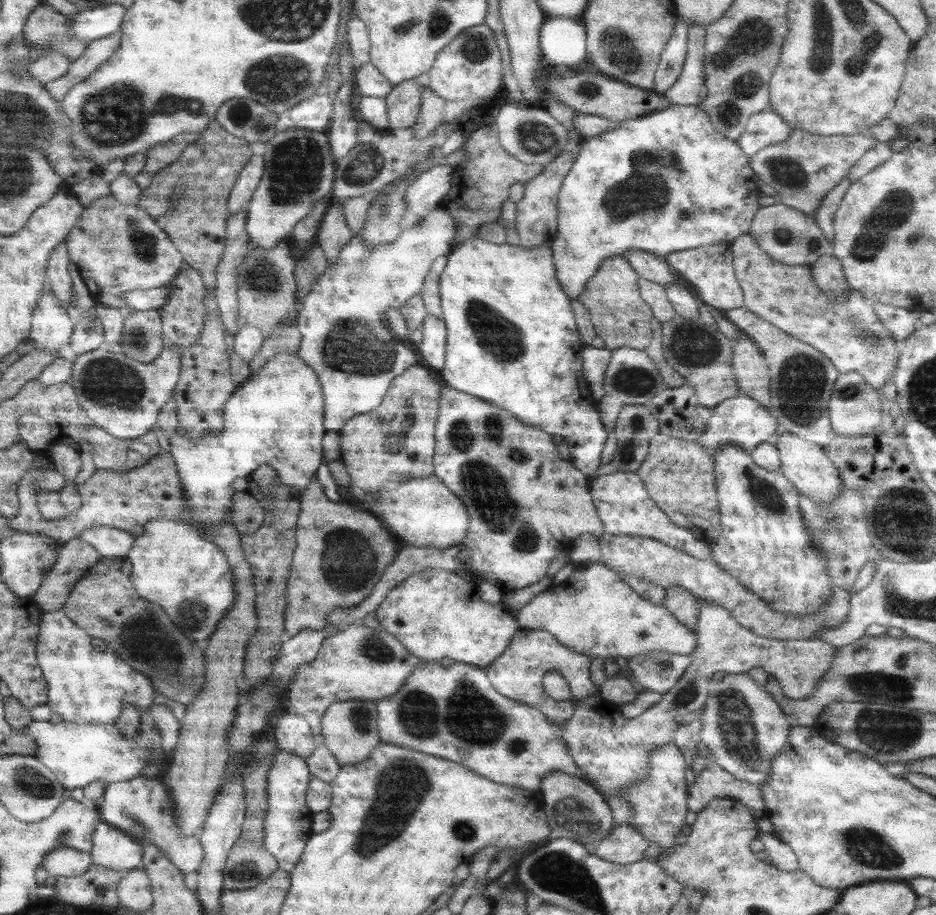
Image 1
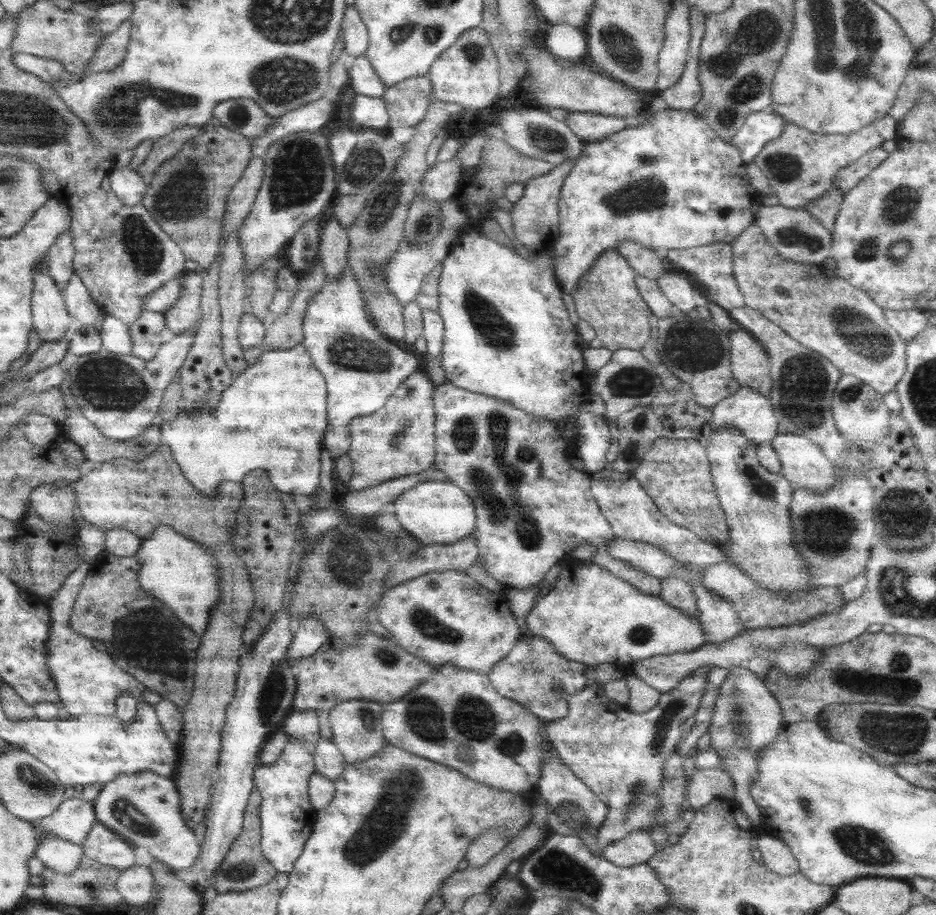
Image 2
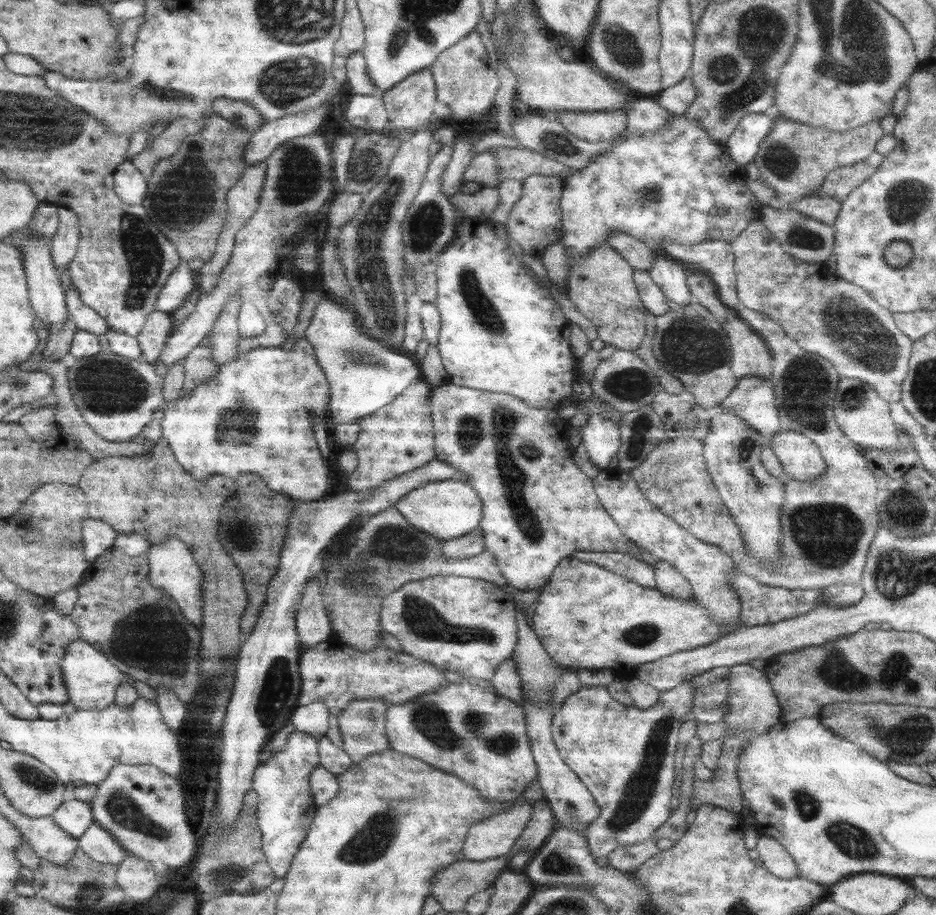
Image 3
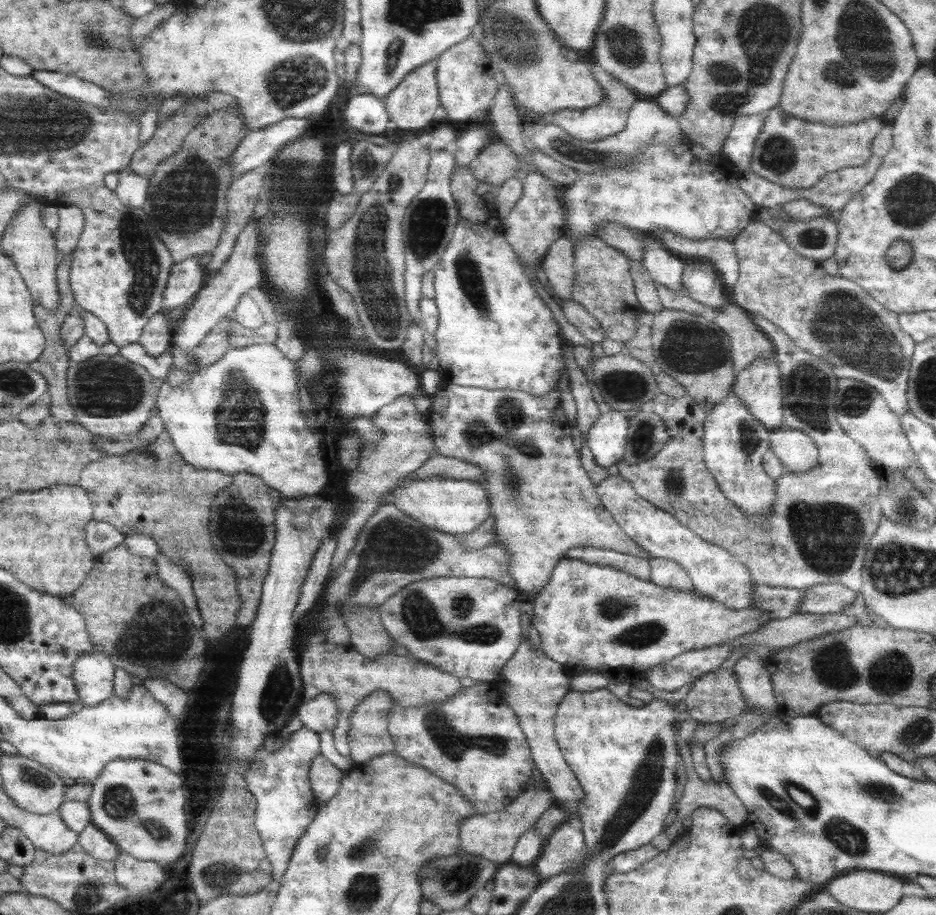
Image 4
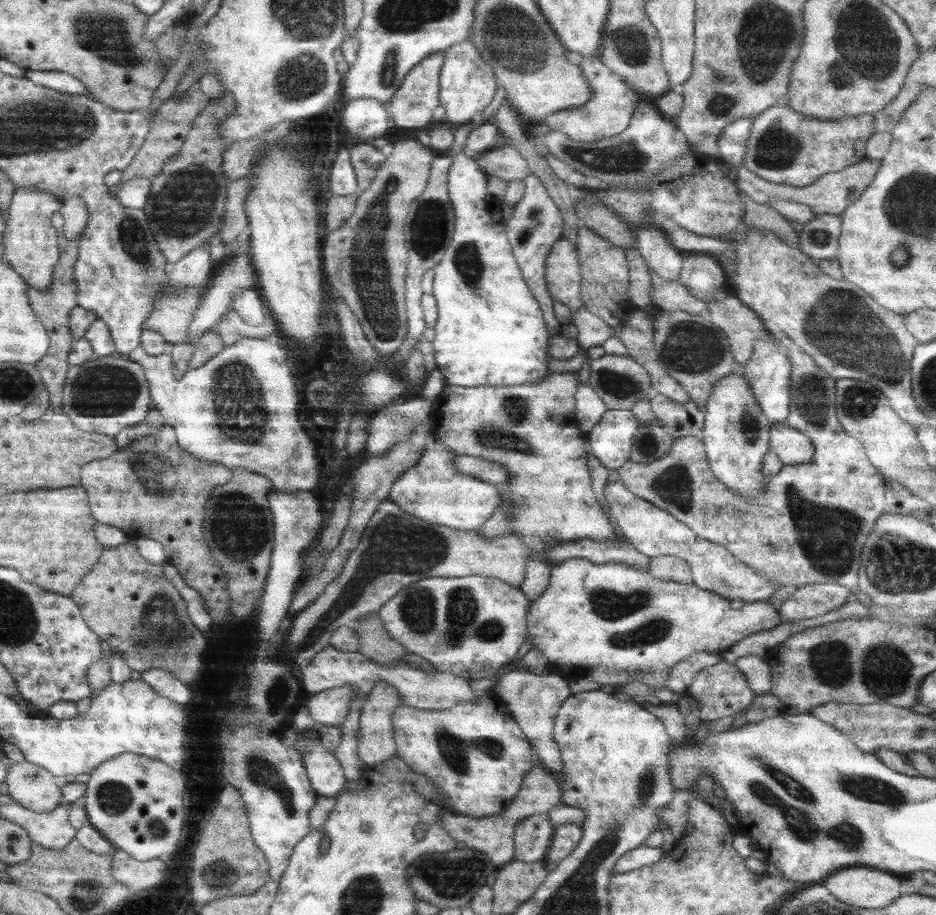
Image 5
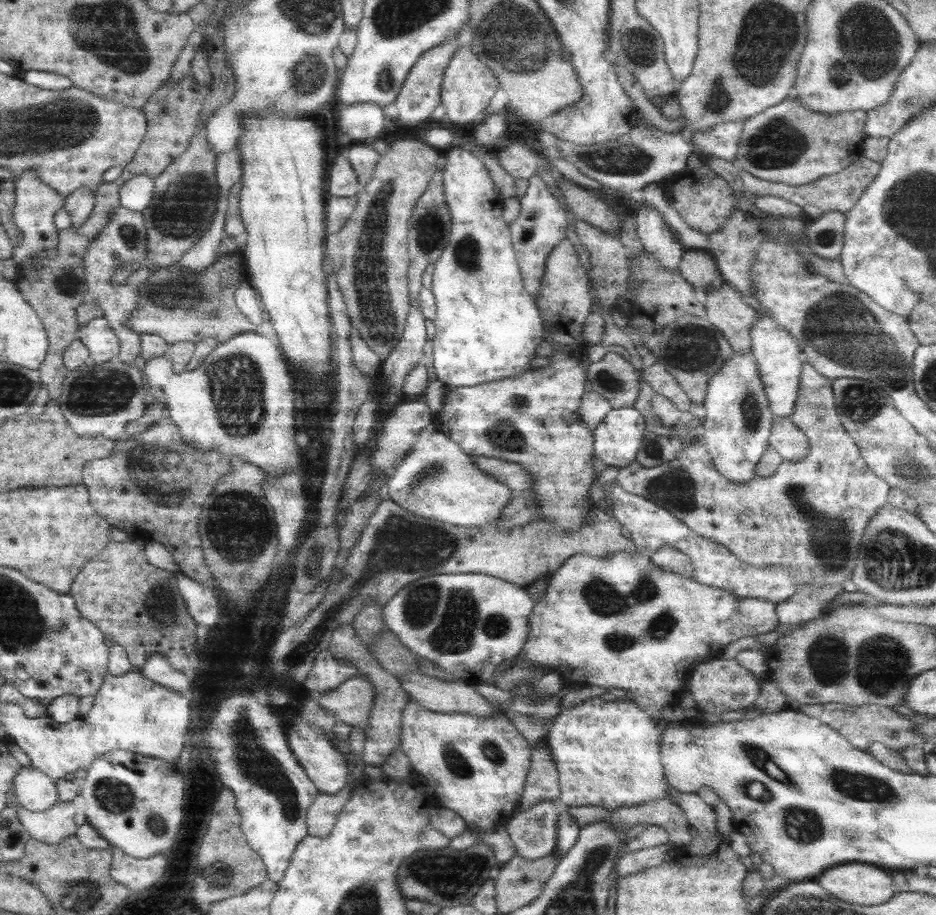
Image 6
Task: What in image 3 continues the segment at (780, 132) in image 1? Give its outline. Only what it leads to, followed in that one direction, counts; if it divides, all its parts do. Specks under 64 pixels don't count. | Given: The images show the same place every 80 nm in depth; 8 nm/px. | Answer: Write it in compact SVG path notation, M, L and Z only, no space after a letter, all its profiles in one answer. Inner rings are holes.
M752 113L744 115L736 125L734 132L725 142L730 158L738 166L748 166L755 159L760 143L772 128L775 117L770 113Z

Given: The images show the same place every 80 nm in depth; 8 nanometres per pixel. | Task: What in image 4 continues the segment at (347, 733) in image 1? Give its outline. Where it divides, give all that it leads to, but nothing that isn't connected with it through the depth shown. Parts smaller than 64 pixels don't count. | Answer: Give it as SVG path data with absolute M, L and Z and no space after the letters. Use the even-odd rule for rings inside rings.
M375 690L365 696L349 718L349 747L354 763L367 763L374 757L395 750L388 730L388 715L394 706L393 698Z

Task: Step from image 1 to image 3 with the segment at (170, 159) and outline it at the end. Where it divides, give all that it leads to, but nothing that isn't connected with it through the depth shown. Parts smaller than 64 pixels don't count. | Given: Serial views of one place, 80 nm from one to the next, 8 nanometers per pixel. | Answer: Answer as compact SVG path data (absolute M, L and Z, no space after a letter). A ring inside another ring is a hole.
M177 118L172 121L164 131L155 136L140 153L134 155L131 163L148 180L154 172L154 167L164 158L172 156L180 146L180 143L188 135L196 134L202 130L206 119L198 120L189 118Z

